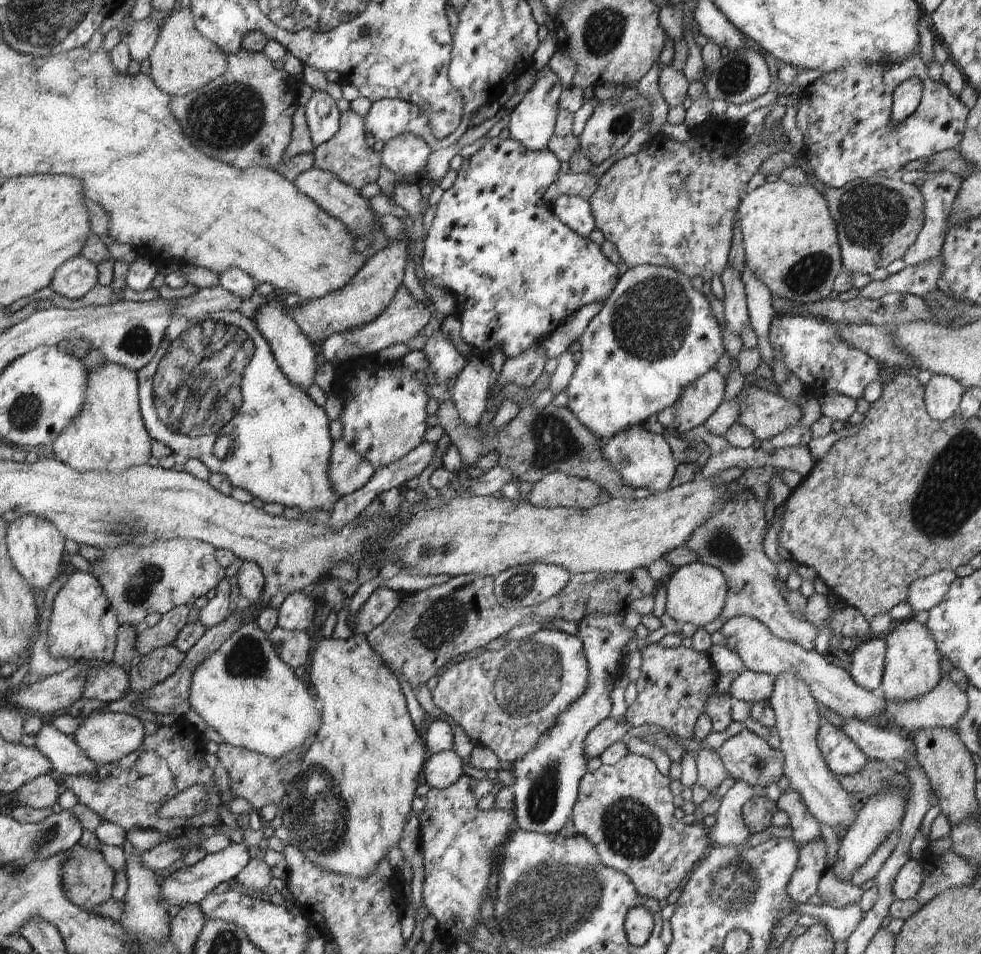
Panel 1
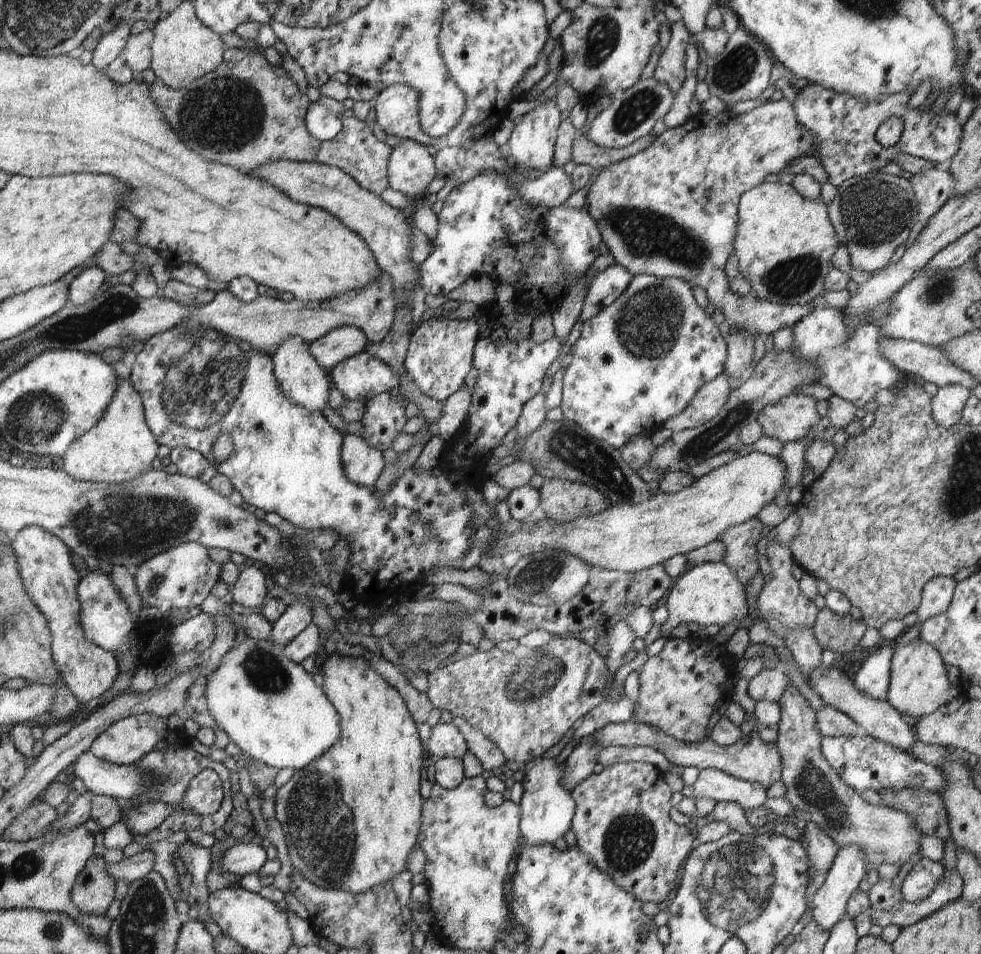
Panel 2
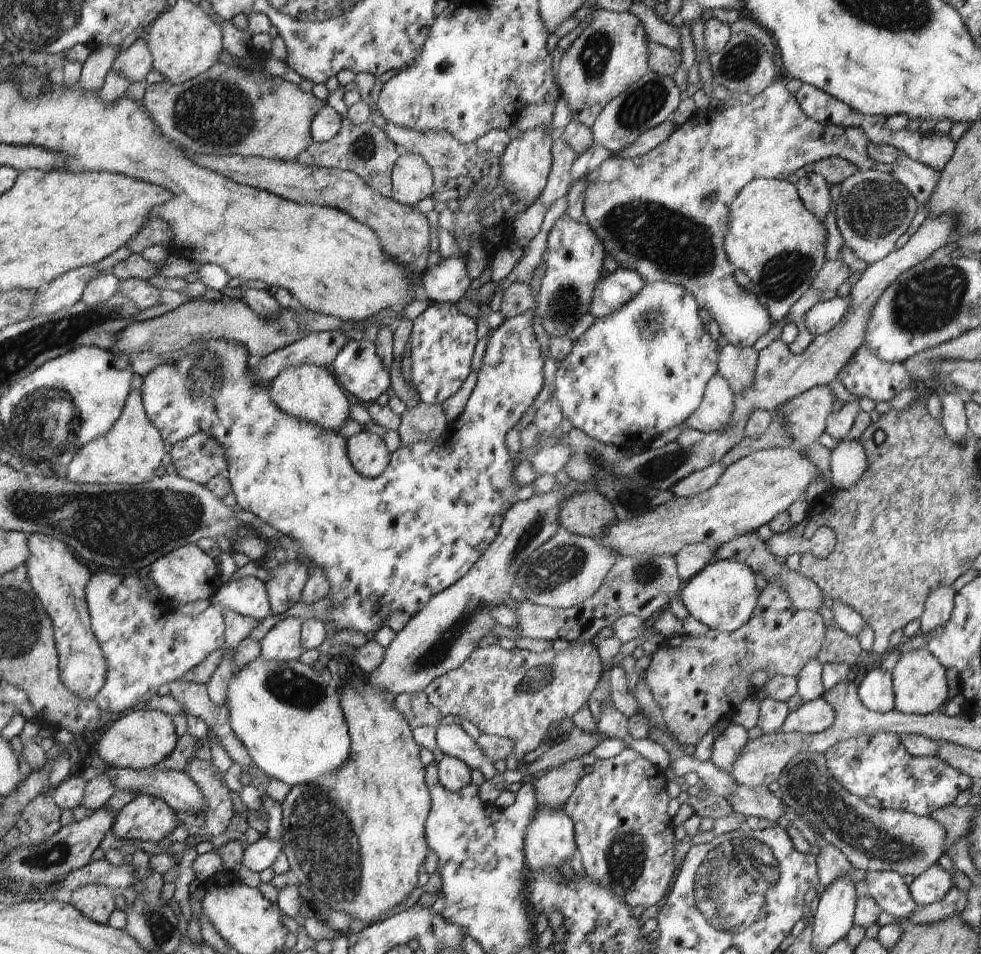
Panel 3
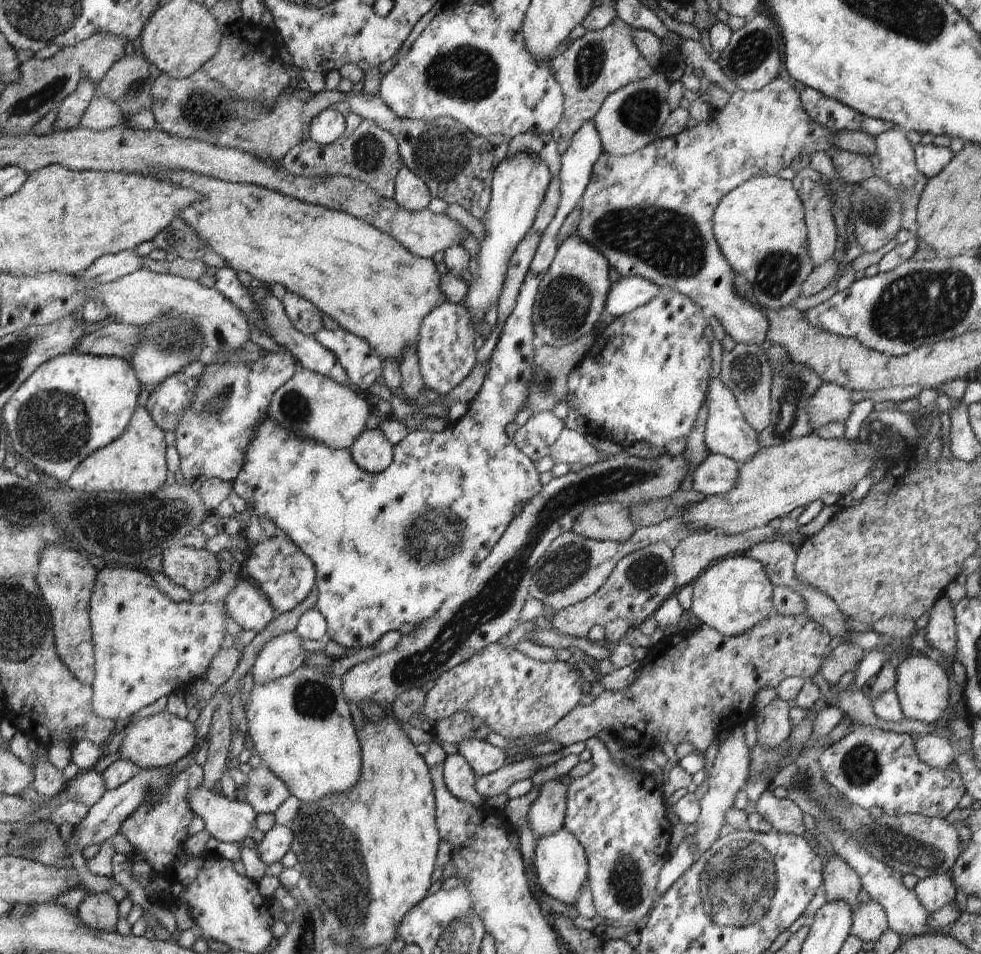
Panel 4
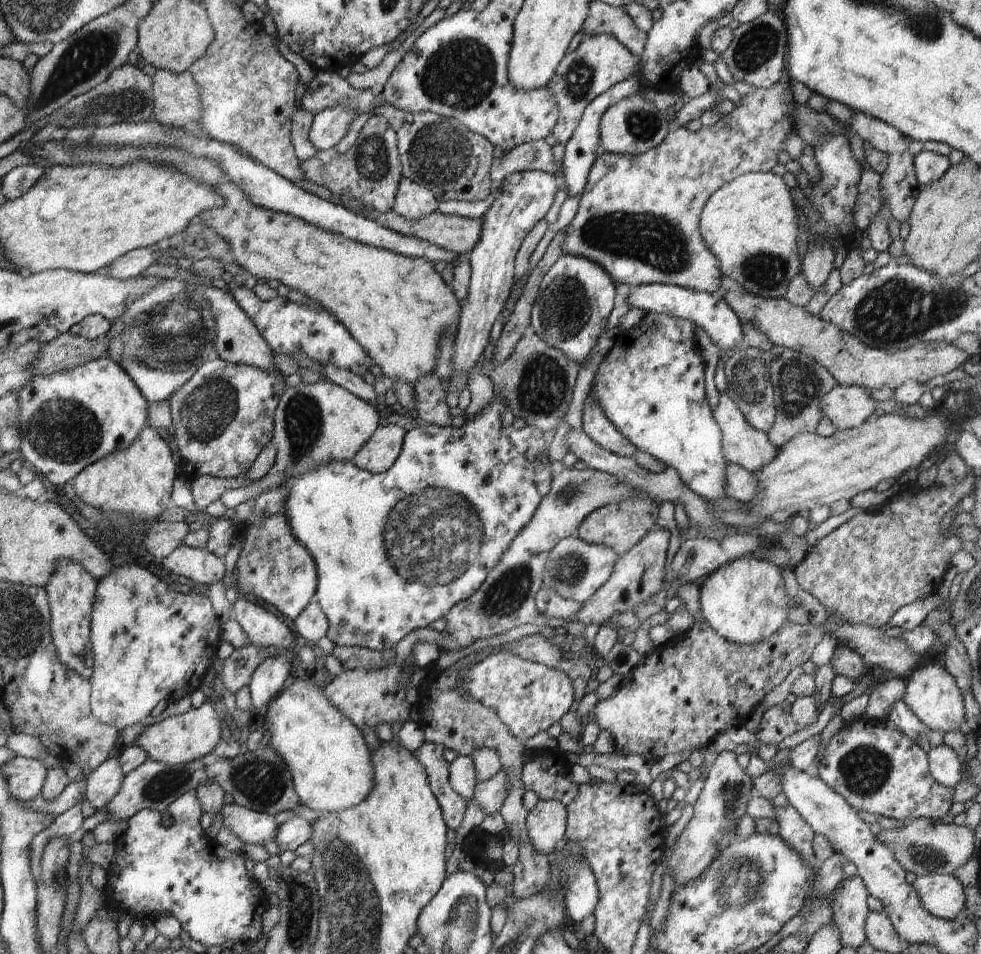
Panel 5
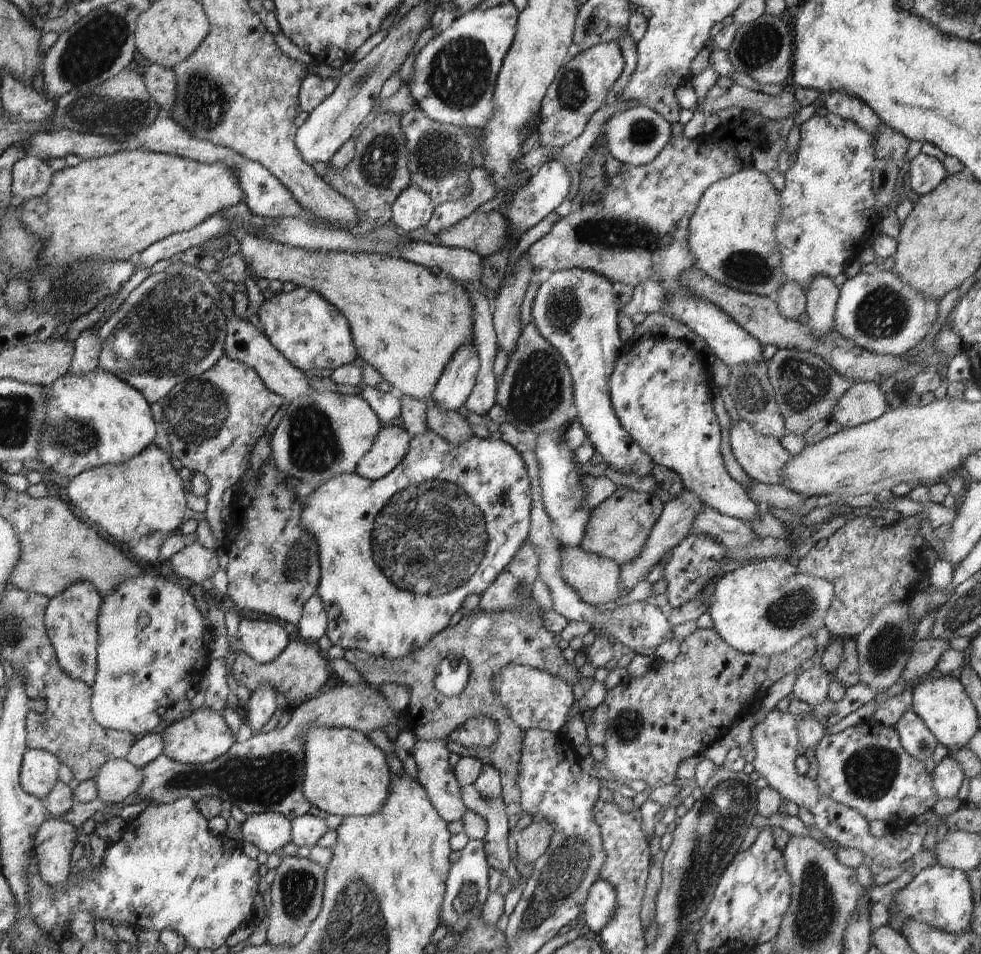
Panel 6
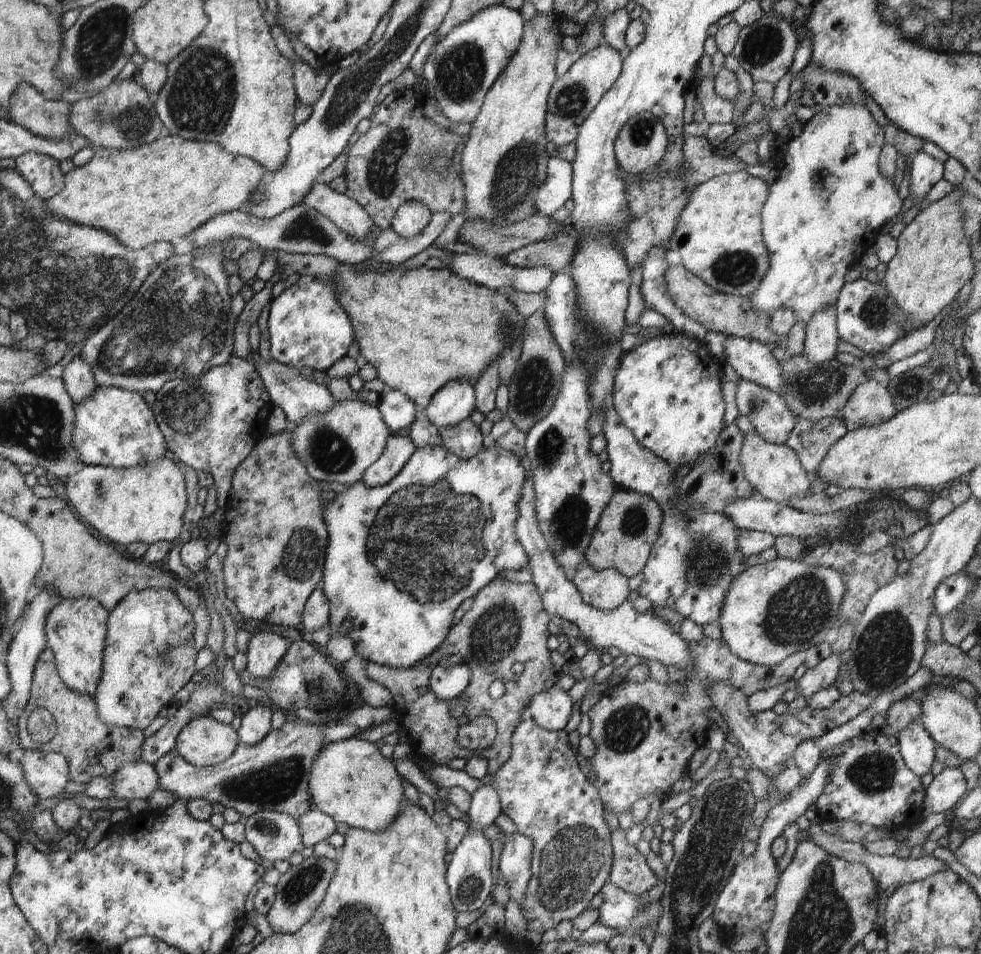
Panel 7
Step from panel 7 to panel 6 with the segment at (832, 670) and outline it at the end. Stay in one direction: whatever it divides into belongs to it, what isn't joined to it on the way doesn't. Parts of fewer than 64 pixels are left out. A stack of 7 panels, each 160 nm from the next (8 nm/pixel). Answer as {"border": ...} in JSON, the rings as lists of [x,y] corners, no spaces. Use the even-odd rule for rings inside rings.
{"border":[[[814,665],[796,677],[793,693],[796,699],[807,702],[811,707],[829,700],[828,691],[832,675],[822,665]]]}

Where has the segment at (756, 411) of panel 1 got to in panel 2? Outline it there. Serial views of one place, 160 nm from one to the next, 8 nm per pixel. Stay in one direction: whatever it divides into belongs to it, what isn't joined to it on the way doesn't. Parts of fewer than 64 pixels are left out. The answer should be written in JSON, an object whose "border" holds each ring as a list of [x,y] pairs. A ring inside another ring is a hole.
{"border":[[[794,393],[784,396],[776,404],[768,404],[756,419],[764,428],[764,435],[779,442],[800,441],[819,424],[817,402],[812,396]]]}

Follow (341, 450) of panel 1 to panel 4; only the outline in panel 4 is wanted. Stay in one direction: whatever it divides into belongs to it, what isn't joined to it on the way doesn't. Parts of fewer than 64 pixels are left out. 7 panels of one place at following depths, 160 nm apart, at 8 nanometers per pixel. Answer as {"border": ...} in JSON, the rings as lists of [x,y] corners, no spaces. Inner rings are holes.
{"border":[[[378,427],[366,429],[349,448],[352,460],[372,474],[384,472],[392,464],[393,450],[393,444]]]}

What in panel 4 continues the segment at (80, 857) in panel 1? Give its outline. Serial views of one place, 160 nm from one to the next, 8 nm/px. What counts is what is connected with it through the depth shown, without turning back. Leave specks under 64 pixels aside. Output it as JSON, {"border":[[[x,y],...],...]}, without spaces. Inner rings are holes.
{"border":[[[86,892],[79,902],[80,922],[94,931],[114,932],[119,919],[118,904],[109,893]]]}

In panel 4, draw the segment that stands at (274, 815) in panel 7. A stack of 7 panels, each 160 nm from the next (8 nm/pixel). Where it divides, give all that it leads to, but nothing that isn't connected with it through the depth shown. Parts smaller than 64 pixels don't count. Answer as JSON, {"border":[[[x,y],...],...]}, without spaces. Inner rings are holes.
{"border":[[[202,784],[187,794],[187,803],[218,841],[250,842],[257,812],[246,801],[216,794]]]}

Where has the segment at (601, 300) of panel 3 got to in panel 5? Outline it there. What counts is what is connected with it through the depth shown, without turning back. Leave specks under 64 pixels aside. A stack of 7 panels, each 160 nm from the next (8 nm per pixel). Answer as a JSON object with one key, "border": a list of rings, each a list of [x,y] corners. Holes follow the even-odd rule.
{"border":[[[650,283],[631,286],[625,302],[631,308],[640,308],[646,313],[669,314],[673,317],[682,317],[692,321],[697,328],[704,329],[720,350],[732,347],[734,351],[742,349],[743,332],[738,315],[730,308],[730,305],[720,295],[704,292],[696,292],[678,285],[665,285],[662,283]]]}

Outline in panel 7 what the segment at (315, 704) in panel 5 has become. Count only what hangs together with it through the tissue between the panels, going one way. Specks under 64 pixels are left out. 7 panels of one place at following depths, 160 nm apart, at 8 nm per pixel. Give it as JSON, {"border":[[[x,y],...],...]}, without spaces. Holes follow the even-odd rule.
{"border":[[[352,737],[320,749],[309,776],[309,793],[317,809],[350,828],[380,832],[397,818],[405,798],[402,778],[393,760],[384,757],[375,743]]]}

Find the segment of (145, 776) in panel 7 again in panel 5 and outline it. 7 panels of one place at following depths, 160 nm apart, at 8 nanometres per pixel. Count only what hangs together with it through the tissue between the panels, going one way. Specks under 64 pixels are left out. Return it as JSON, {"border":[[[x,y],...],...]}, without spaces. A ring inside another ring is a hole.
{"border":[[[106,759],[86,776],[85,799],[96,811],[102,809],[117,794],[125,776],[117,759]]]}

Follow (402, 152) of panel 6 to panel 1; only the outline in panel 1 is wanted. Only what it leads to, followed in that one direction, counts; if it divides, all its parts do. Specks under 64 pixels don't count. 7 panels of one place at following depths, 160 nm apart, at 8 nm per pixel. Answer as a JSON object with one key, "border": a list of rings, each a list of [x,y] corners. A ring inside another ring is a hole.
{"border":[[[349,109],[341,112],[338,133],[329,142],[323,143],[313,151],[314,166],[325,172],[332,172],[339,180],[360,190],[370,183],[376,183],[380,177],[382,154],[366,144],[366,128],[363,119]]]}

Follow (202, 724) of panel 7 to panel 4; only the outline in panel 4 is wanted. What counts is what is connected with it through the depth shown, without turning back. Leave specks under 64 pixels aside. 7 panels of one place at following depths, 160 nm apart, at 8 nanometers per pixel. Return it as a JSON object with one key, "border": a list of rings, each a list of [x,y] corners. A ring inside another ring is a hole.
{"border":[[[165,710],[141,719],[132,718],[128,723],[121,724],[119,731],[123,731],[125,736],[116,754],[120,754],[120,759],[133,762],[137,770],[172,766],[195,745],[195,724]]]}

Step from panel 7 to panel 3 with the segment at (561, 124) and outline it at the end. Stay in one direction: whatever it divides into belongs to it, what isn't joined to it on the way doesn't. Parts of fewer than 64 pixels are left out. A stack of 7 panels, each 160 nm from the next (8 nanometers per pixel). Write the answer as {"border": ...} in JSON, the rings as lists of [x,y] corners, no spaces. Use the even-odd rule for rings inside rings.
{"border":[[[594,6],[589,17],[590,24],[561,57],[558,85],[569,104],[572,120],[592,128],[606,104],[649,70],[649,41],[644,25],[630,11],[619,13]]]}

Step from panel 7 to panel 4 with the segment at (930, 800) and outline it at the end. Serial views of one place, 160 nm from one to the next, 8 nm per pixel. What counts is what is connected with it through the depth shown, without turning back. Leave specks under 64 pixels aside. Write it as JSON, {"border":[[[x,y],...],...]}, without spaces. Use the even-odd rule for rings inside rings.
{"border":[[[912,733],[914,746],[918,758],[924,764],[935,769],[943,769],[952,766],[956,758],[955,746],[946,738],[939,737],[935,733]]]}

